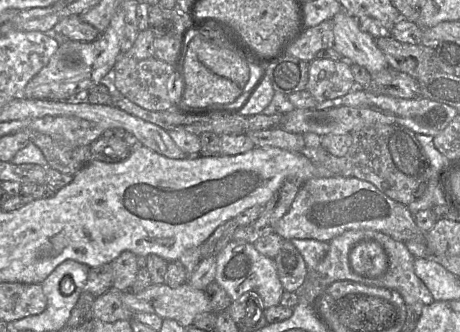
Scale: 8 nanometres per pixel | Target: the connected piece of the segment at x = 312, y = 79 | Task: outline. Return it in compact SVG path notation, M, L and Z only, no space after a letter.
M314 59L309 65L306 90L318 101L342 97L356 88L356 83L346 60Z

